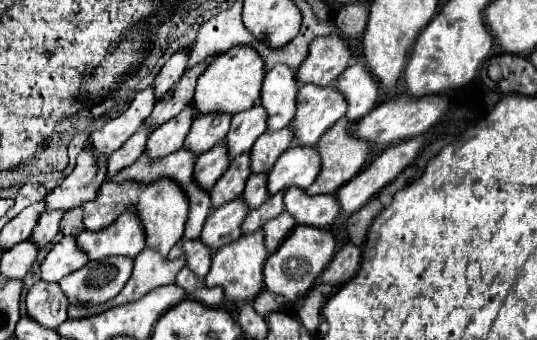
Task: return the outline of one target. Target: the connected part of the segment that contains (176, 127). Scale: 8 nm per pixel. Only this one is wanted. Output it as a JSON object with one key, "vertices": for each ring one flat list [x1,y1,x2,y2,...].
{"vertices":[[188,104,178,116,174,116,174,120,168,120,166,124,160,124,160,128,152,130,146,144,146,154,150,158,160,158,180,150,190,132,192,120,194,120,194,112,190,112,190,104]]}

